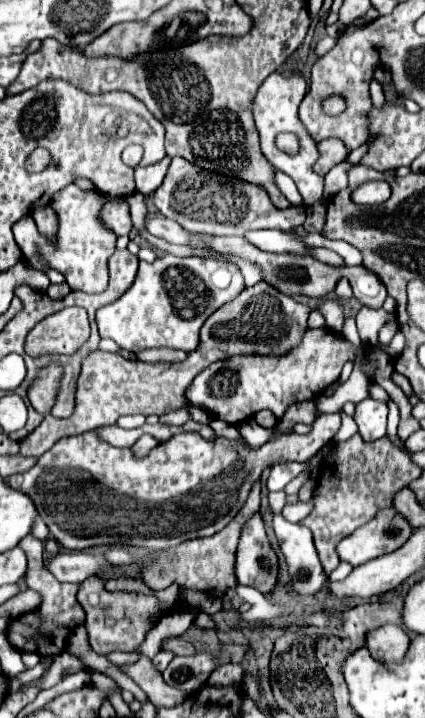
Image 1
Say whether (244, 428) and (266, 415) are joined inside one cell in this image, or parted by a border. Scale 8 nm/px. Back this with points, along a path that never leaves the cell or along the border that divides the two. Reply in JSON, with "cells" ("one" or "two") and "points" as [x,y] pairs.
{"cells":"two","points":[[254,417],[254,420],[256,420],[256,422],[260,426],[262,426],[262,428],[273,429]]}

